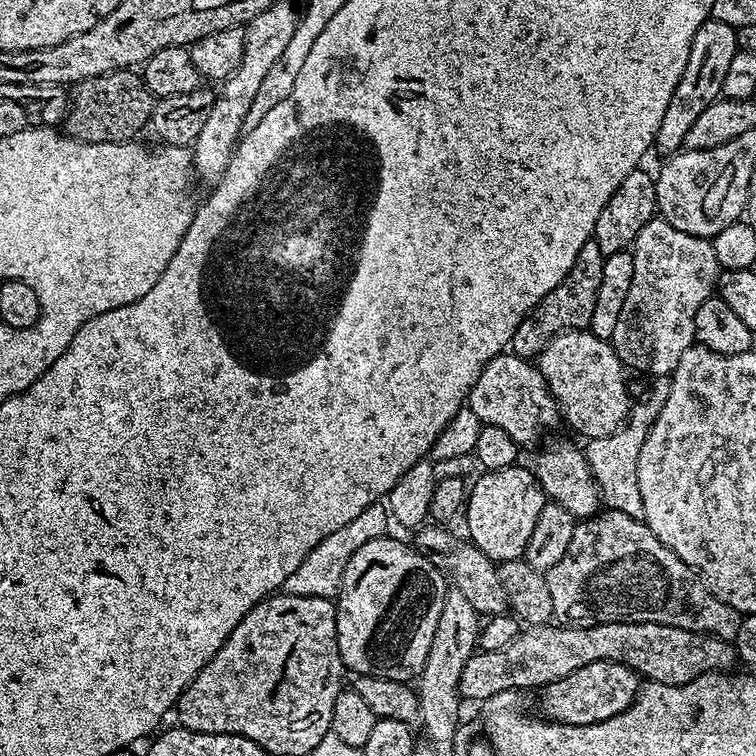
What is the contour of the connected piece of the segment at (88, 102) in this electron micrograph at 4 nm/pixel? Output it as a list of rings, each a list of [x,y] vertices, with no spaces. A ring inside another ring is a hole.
[[[121,70],[107,72],[89,80],[83,80],[75,85],[70,96],[70,107],[67,116],[62,121],[62,128],[67,135],[72,136],[82,144],[126,144],[137,139],[143,128],[149,127],[152,118],[154,97],[144,84],[143,75],[136,70]]]

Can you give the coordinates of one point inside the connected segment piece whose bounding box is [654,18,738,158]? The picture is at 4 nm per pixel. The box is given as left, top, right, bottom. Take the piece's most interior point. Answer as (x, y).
(702, 83)

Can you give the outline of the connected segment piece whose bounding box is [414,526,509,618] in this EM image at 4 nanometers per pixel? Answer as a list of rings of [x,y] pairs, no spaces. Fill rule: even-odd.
[[[424,526],[415,533],[414,547],[417,552],[427,558],[435,568],[440,569],[445,577],[450,581],[451,587],[462,590],[470,601],[470,606],[474,606],[474,610],[479,612],[481,617],[487,618],[489,616],[498,616],[509,611],[509,604],[507,600],[506,590],[503,589],[502,578],[499,577],[499,567],[497,561],[490,559],[486,554],[482,554],[482,550],[478,550],[475,544],[469,542],[467,539],[455,536],[452,532],[447,532],[449,529],[444,526]]]

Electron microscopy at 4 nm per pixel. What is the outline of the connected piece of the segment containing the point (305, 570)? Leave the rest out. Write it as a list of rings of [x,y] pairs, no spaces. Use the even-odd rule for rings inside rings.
[[[377,502],[366,506],[366,510],[362,510],[362,514],[358,514],[358,518],[354,518],[354,522],[342,526],[342,530],[334,530],[334,534],[322,538],[322,542],[318,542],[318,546],[314,546],[314,550],[310,550],[310,554],[306,554],[306,558],[298,565],[299,573],[290,574],[290,578],[286,578],[282,592],[286,595],[305,594],[307,597],[328,600],[339,596],[342,578],[346,574],[346,566],[350,562],[350,558],[354,558],[354,554],[358,554],[358,550],[362,546],[366,546],[366,542],[381,539],[387,533],[384,531],[387,530],[388,524],[390,525],[390,513],[383,503]],[[313,573],[320,578],[320,588],[298,584],[299,580],[304,584],[308,583]]]

